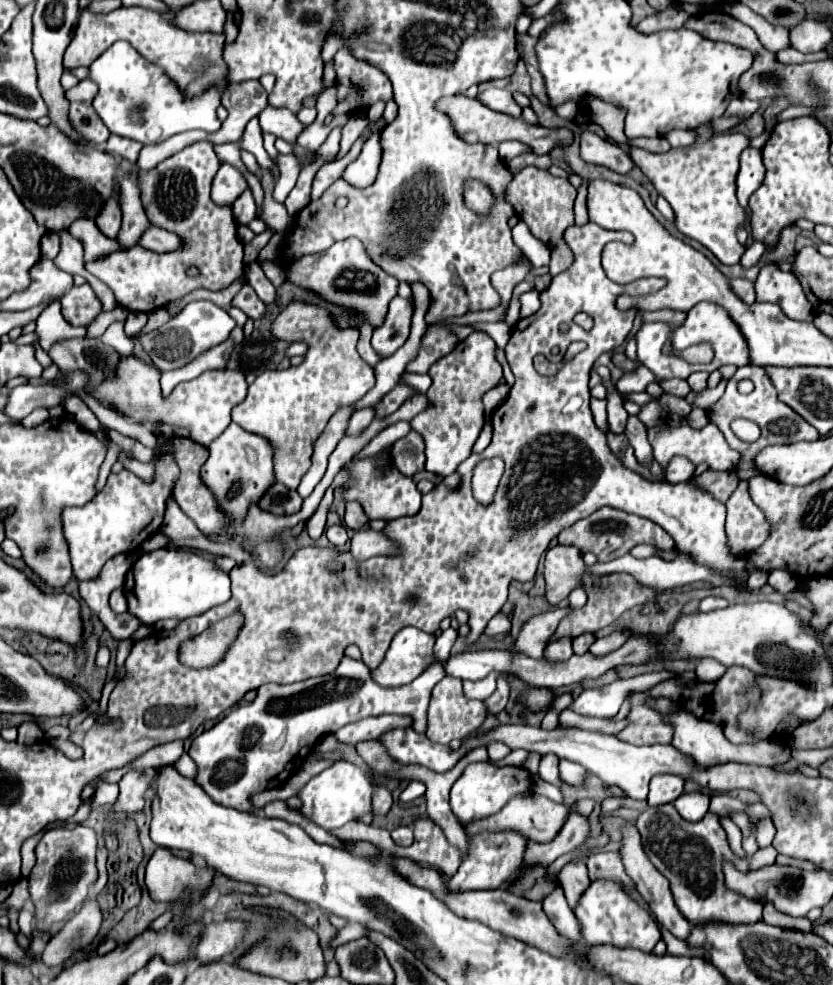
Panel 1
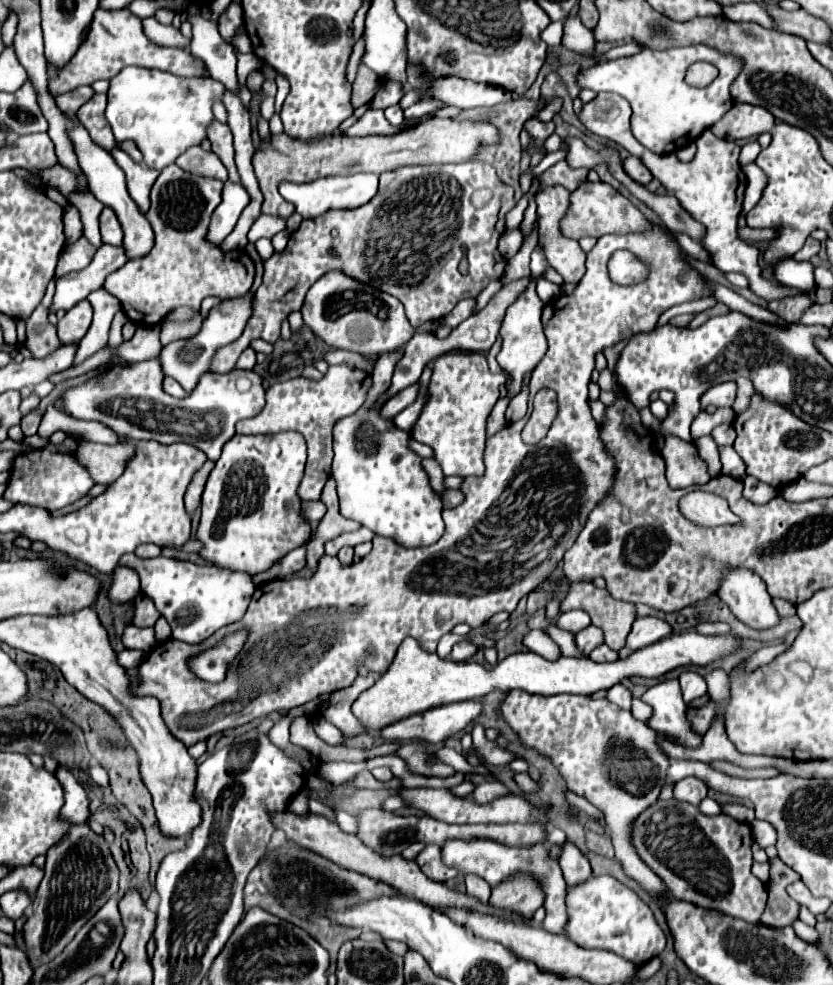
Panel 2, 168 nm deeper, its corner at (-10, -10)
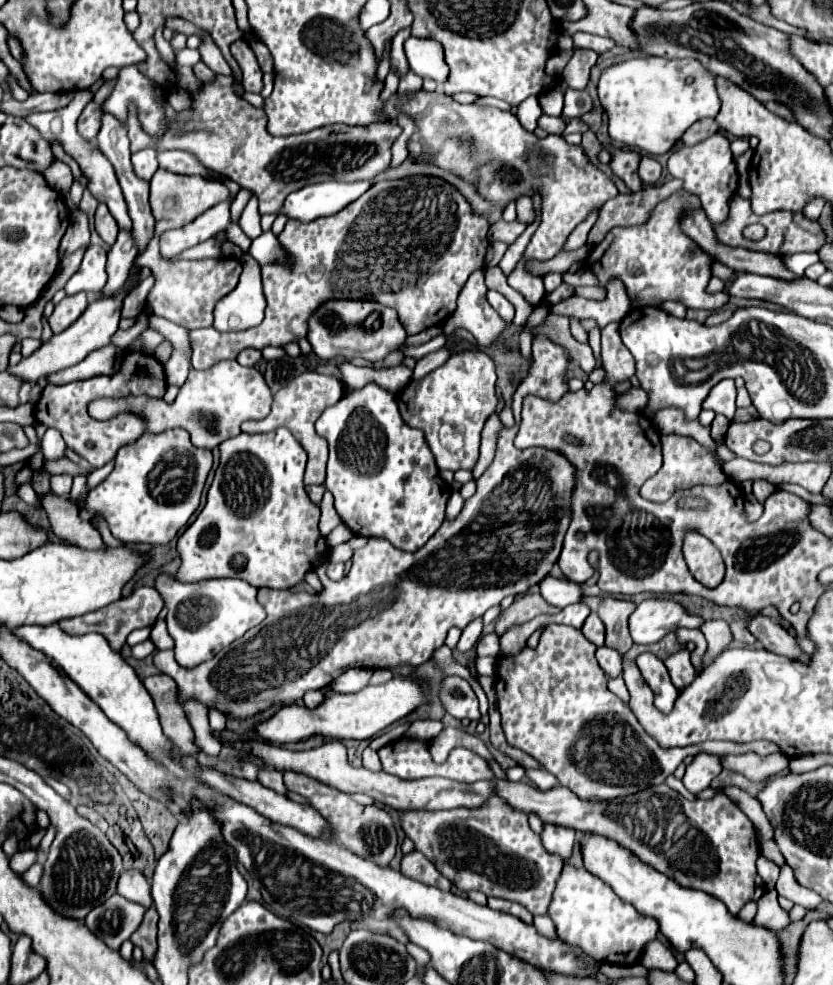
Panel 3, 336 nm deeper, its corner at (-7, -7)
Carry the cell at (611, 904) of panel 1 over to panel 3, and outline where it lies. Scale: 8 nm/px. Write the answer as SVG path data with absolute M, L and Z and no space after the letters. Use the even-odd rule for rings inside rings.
M565 863L549 905L549 917L553 919L559 939L581 947L587 955L617 965L639 963L643 947L657 937L659 925L655 919L641 915L633 905L625 903L607 887L599 877L591 875L583 867Z

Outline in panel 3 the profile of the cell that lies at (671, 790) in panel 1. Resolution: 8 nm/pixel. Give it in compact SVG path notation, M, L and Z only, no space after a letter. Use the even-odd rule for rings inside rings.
M697 753L687 765L687 773L683 777L683 785L691 793L699 793L709 787L709 783L723 771L721 767L721 755L711 755L711 753Z

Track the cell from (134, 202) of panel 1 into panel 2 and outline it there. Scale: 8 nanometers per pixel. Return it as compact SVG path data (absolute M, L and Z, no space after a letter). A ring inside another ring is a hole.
M100 246L86 268L56 278L56 294L52 298L50 312L54 314L58 310L70 310L72 306L76 306L92 290L102 288L106 276L124 266L126 260L126 250L122 250L122 246Z

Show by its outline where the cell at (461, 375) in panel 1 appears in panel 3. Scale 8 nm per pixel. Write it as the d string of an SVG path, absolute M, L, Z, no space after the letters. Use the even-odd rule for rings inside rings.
M459 351L453 353L441 367L427 373L423 379L413 379L397 395L397 405L401 417L407 425L423 429L427 443L437 459L439 469L473 469L479 457L481 431L489 415L497 409L495 395L495 367L493 361L483 351ZM443 423L461 423L465 427L465 445L463 449L451 453L439 443L439 429Z

